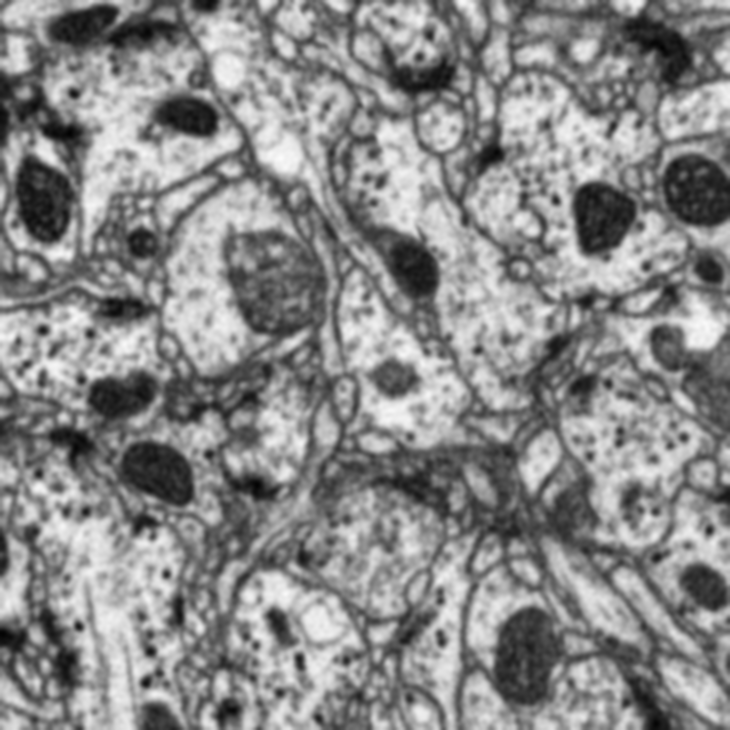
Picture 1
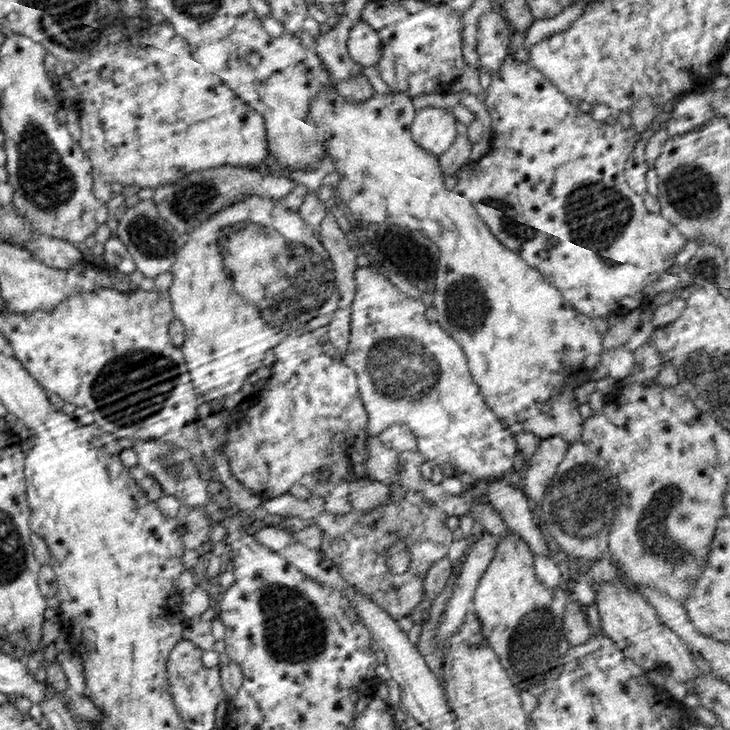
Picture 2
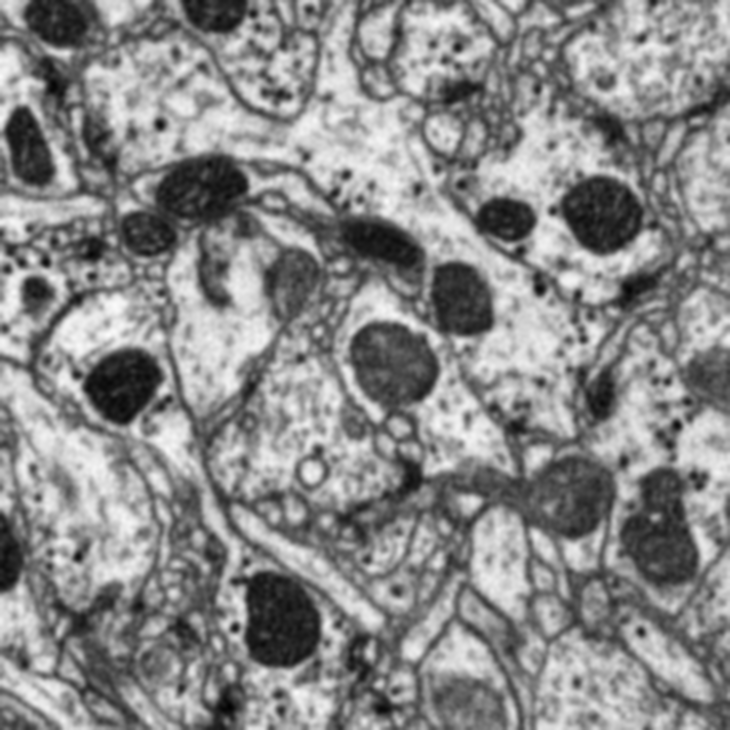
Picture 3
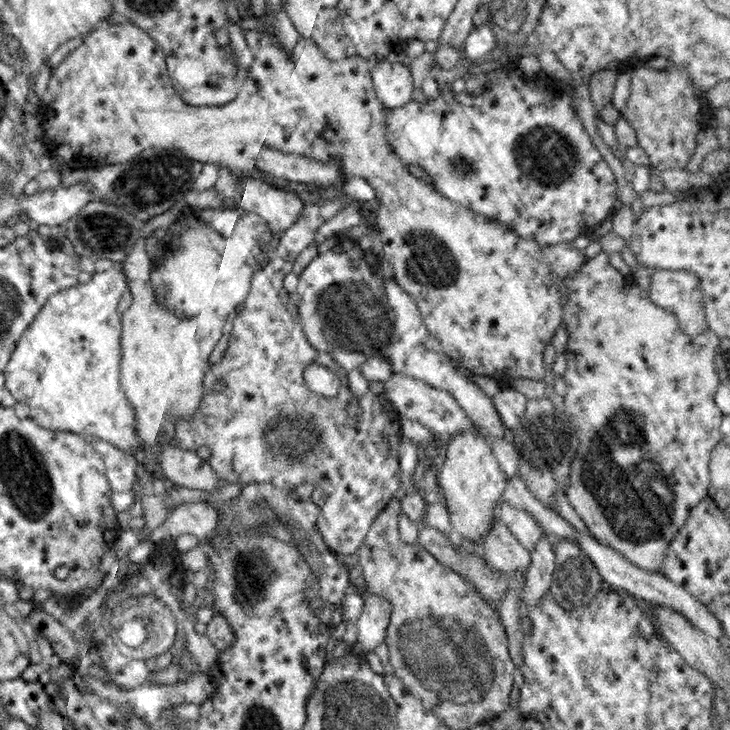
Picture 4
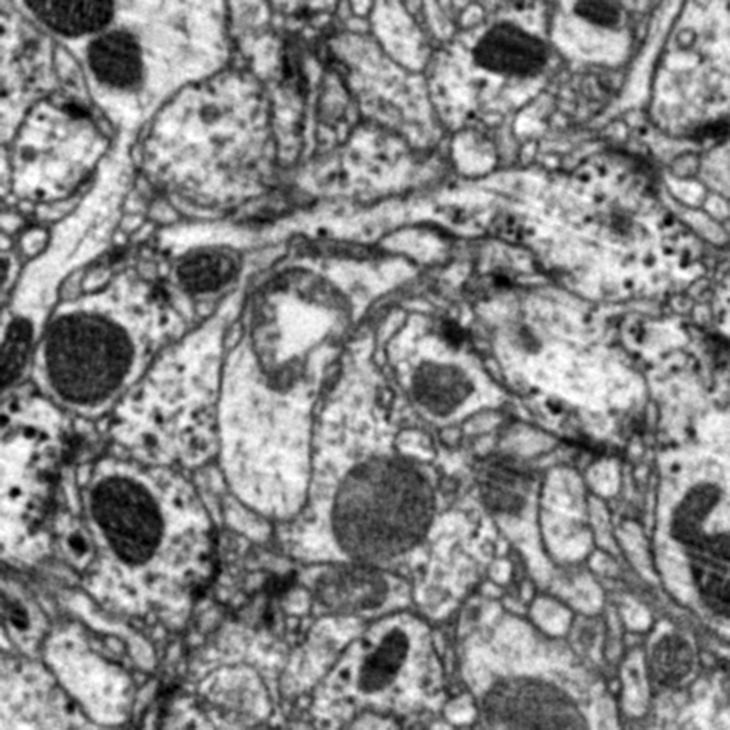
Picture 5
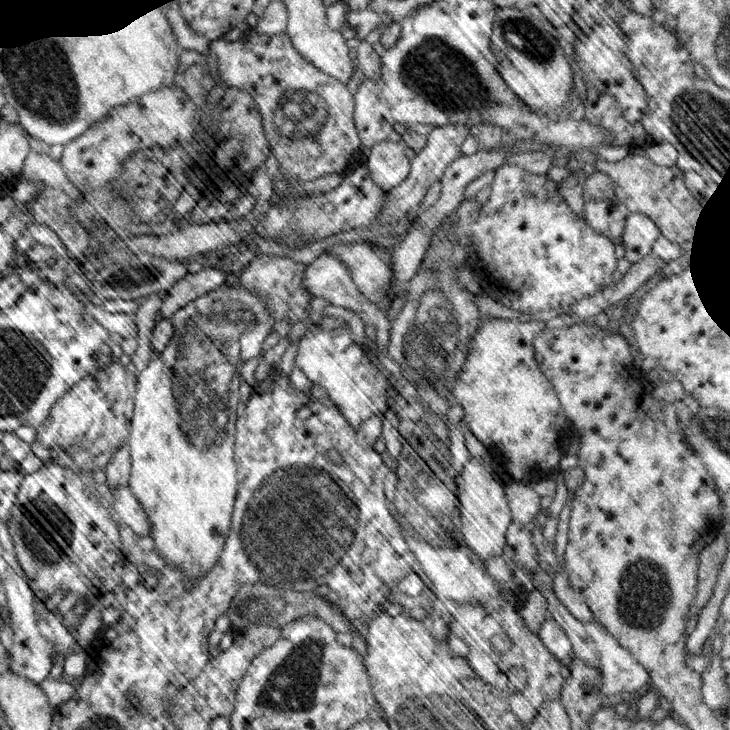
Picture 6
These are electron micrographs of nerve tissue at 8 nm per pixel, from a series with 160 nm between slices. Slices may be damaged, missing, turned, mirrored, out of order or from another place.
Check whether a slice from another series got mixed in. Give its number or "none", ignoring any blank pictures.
none

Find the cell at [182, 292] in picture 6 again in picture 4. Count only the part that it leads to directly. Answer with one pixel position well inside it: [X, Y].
[66, 367]

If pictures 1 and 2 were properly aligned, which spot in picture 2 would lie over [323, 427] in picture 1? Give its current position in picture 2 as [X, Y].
[329, 420]

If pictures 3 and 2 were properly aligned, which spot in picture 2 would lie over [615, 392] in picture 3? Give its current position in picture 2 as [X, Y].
[627, 396]

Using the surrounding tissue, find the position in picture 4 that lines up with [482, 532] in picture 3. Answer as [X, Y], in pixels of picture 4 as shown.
[451, 484]

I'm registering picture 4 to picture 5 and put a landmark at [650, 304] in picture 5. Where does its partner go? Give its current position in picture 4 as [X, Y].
[565, 234]

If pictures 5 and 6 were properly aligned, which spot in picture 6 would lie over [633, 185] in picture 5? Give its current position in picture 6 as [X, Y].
[548, 203]

